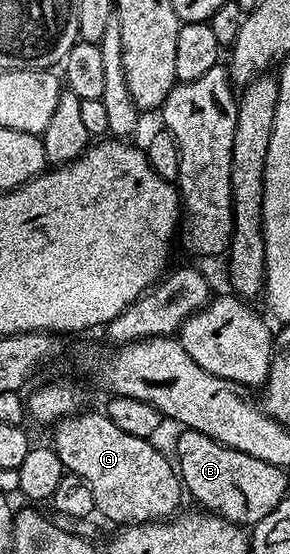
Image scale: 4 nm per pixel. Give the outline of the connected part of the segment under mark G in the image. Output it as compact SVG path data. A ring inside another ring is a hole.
M100 410L68 415L52 428L53 452L66 472L83 477L95 497L96 514L116 525L152 523L178 514L183 484L174 464L148 439L123 433Z

